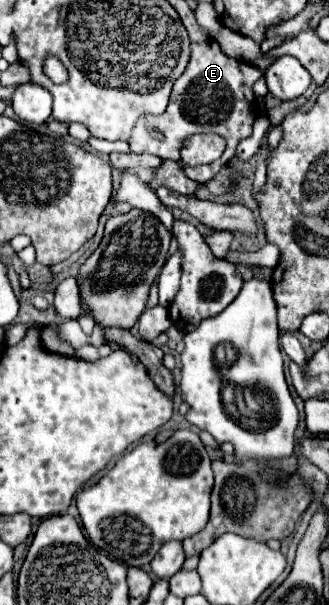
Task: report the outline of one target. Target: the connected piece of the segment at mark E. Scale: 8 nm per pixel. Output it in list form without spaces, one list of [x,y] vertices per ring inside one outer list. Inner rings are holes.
[[[204,40],[200,44],[190,46],[190,62],[184,70],[184,74],[176,80],[170,96],[170,104],[164,114],[160,116],[148,116],[136,122],[136,128],[132,130],[132,136],[128,138],[130,150],[136,154],[150,152],[160,156],[162,160],[174,160],[180,164],[180,146],[182,140],[186,140],[192,134],[202,134],[202,132],[216,132],[226,138],[228,146],[224,150],[224,156],[212,164],[198,166],[198,168],[186,168],[180,164],[182,172],[194,180],[194,182],[208,182],[212,180],[222,166],[230,162],[230,158],[236,154],[236,146],[242,138],[248,138],[252,134],[252,124],[258,116],[256,108],[256,98],[252,94],[252,84],[260,78],[258,68],[254,68],[248,62],[238,62],[234,58],[228,58],[216,40]],[[150,126],[156,126],[164,134],[162,140],[154,140],[152,134],[148,132]]]

